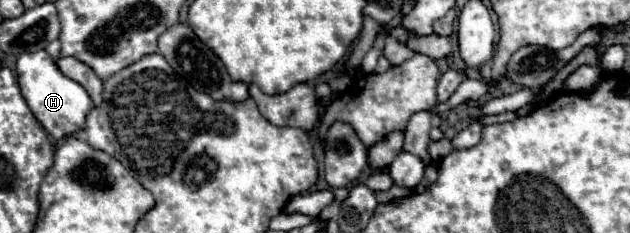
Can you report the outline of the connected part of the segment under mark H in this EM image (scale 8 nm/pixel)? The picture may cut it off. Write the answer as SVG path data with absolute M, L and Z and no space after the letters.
M46 51L22 53L16 61L16 73L18 73L18 87L22 97L26 99L34 117L44 125L44 129L54 139L70 137L80 127L84 127L86 115L92 109L92 99L80 83L72 81L58 69L56 61Z

